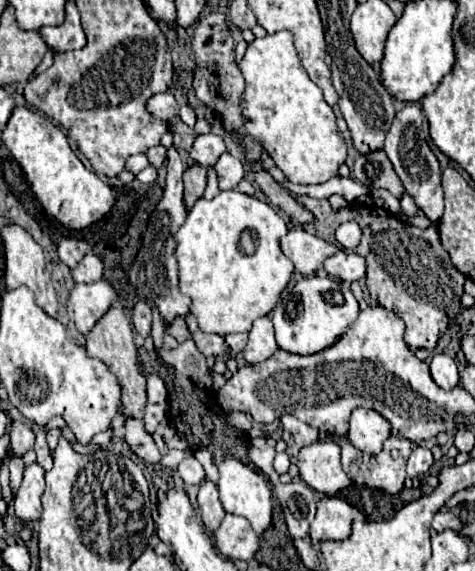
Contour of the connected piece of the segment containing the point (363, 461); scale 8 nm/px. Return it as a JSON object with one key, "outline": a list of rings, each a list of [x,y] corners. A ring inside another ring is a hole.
{"outline":[[[346,437],[340,439],[340,447],[342,447],[342,467],[346,471],[346,475],[358,483],[358,485],[366,485],[370,489],[382,489],[388,493],[400,493],[404,489],[404,479],[406,479],[406,461],[410,457],[410,453],[414,451],[414,443],[408,439],[398,439],[398,437],[390,437],[384,443],[384,449],[378,455],[366,455],[360,449],[356,449]]]}

